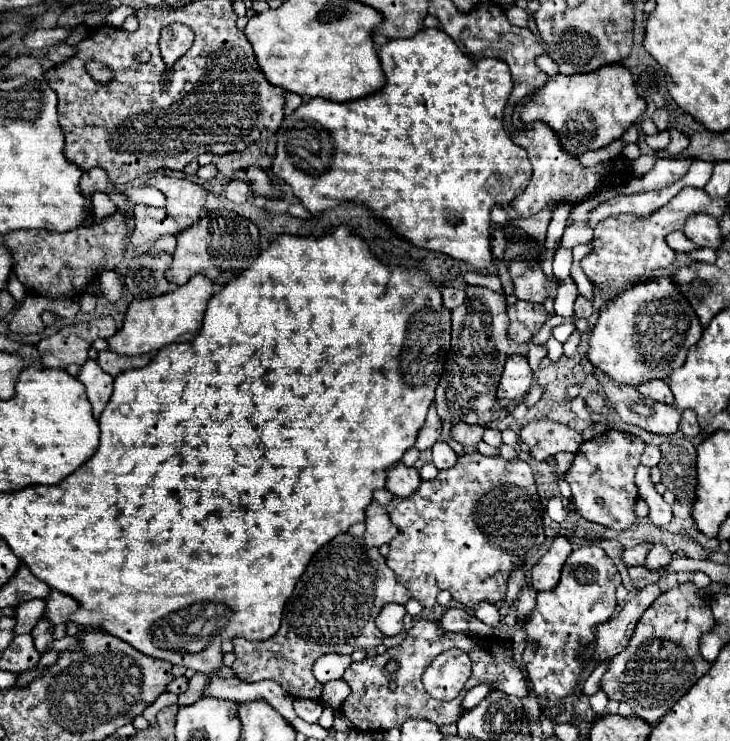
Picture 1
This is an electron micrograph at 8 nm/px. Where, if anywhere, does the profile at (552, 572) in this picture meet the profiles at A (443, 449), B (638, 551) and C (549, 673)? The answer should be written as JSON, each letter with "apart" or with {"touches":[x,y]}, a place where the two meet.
{"A":"apart","B":"apart","C":{"touches":[560,575]}}

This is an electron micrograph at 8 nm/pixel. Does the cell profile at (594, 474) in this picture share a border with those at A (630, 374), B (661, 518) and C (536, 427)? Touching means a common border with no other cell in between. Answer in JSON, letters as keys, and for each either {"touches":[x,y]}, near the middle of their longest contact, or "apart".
{"A":"apart","B":{"touches":[635,481]},"C":{"touches":[578,447]}}

